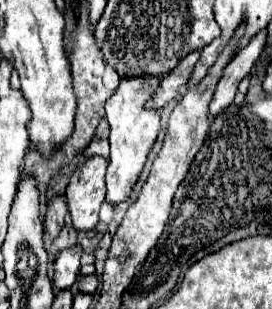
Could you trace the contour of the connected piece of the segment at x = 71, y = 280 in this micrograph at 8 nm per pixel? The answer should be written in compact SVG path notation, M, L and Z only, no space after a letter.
M81 246L65 248L55 258L55 270L53 270L53 286L63 290L71 288L77 282L79 276L79 258L81 258Z

